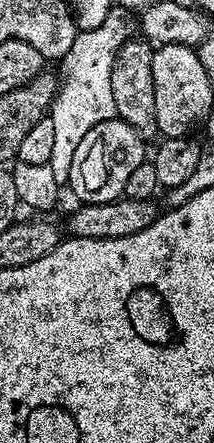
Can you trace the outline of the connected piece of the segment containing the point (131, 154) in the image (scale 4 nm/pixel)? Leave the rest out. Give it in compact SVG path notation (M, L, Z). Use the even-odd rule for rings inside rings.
M116 117L105 120L93 129L89 129L85 137L81 137L81 145L77 145L77 153L73 153L72 169L67 175L67 183L73 194L84 203L111 203L120 198L125 189L125 181L137 165L145 161L143 155L144 140L130 125Z

